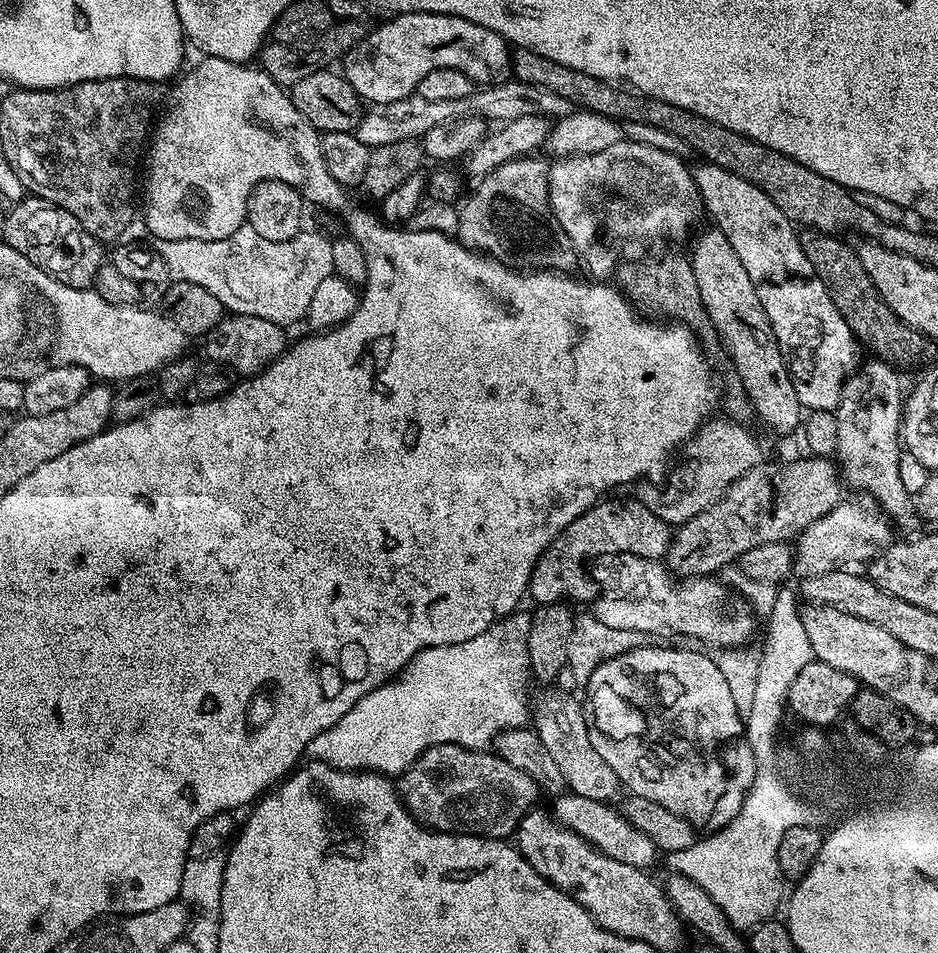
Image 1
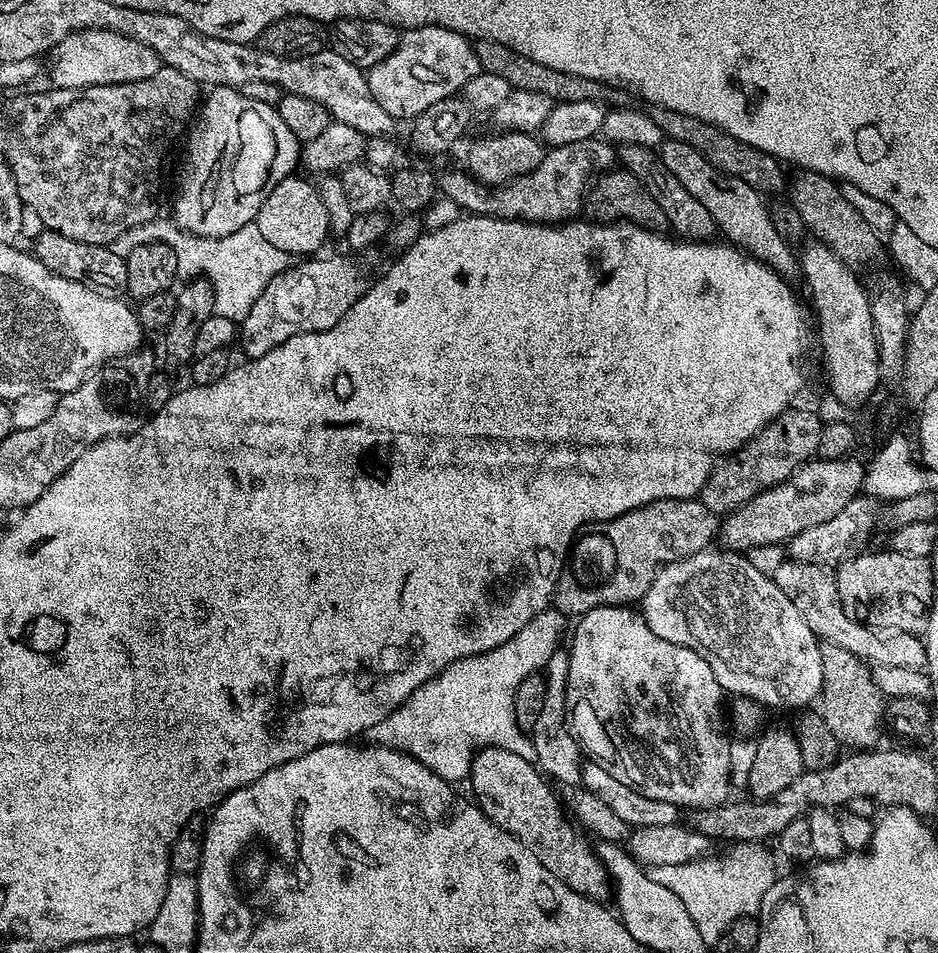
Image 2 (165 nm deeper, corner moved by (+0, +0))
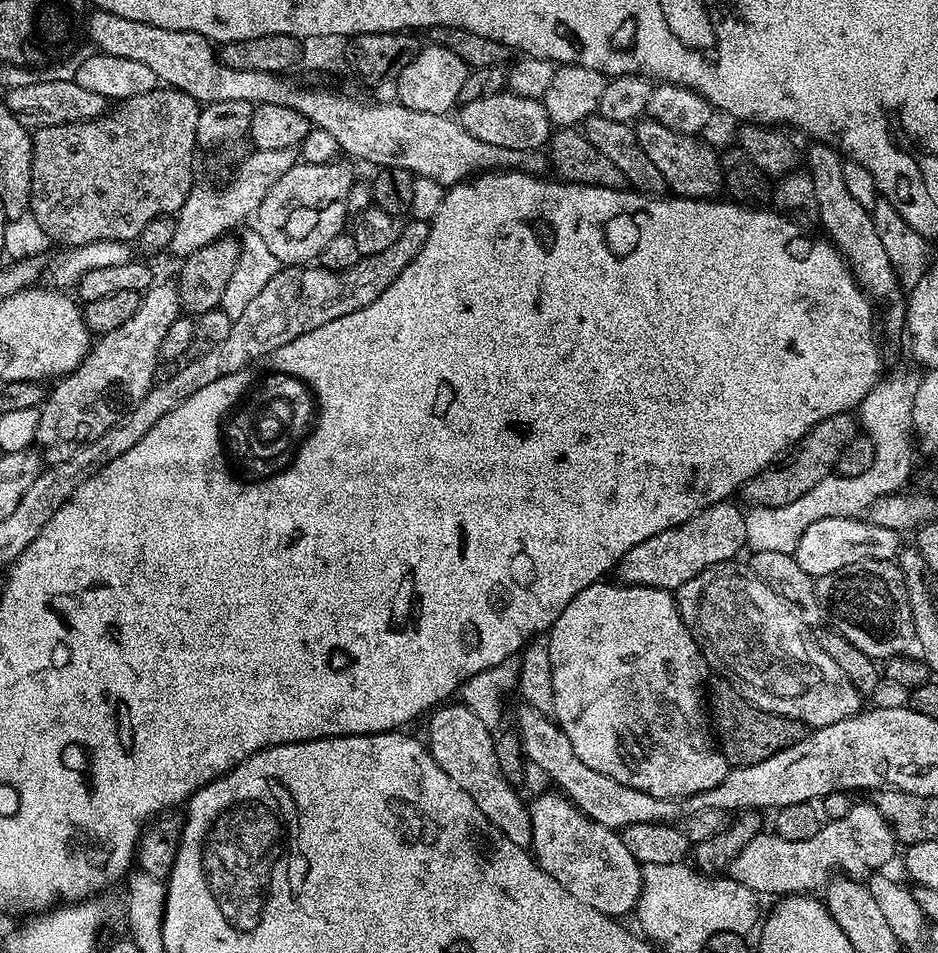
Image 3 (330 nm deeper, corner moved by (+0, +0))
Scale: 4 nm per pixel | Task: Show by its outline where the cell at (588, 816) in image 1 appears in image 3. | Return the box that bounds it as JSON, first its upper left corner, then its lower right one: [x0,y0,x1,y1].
[726,802,898,897]

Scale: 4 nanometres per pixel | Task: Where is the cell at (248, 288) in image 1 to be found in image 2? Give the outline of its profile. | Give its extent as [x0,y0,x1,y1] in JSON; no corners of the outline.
[110,218,286,322]

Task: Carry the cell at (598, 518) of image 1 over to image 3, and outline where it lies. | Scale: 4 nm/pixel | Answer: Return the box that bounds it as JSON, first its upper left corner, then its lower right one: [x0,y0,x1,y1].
[618,502,748,590]

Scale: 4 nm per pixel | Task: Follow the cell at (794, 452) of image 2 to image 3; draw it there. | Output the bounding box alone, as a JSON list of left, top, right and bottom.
[742,412,857,508]

